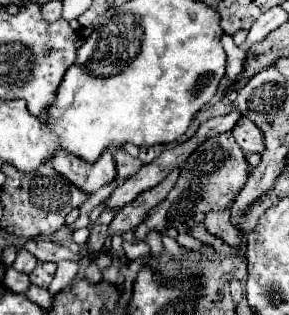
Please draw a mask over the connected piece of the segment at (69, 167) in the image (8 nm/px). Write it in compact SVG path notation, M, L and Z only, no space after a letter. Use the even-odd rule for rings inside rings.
M63 149L55 151L49 161L63 177L67 177L73 185L83 189L85 193L95 193L99 187L117 177L113 149L105 149L95 163L87 163L81 157L75 157Z

